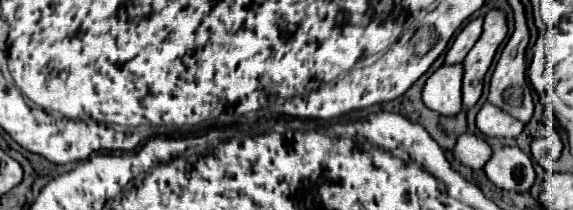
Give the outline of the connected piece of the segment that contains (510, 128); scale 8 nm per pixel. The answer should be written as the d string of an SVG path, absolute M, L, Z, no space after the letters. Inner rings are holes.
M484 103L478 117L476 117L478 129L488 137L518 137L524 129L524 123L504 113L500 107L492 103Z

